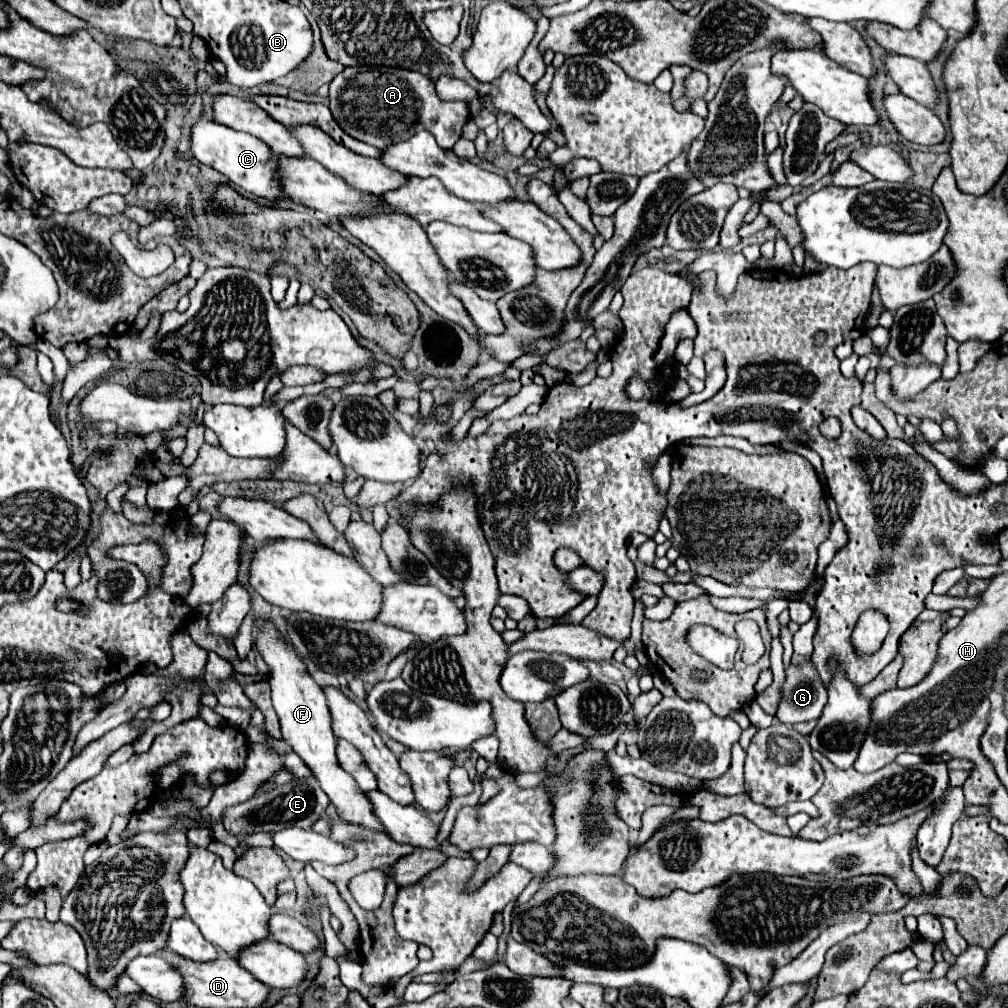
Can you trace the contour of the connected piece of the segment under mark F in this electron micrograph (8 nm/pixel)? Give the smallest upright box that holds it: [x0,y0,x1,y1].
[256,621,386,833]

